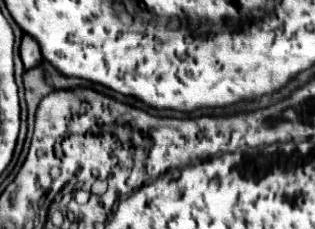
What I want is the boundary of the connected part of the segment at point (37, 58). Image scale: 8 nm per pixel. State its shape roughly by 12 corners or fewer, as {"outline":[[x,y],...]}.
{"outline":[[22,37],[20,57],[26,69],[42,63],[40,47],[32,37]]}

